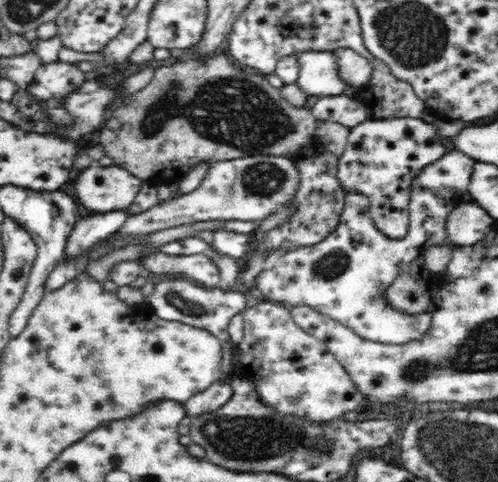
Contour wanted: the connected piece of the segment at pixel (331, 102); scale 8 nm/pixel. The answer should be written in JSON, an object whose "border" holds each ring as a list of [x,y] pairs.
{"border":[[[345,95],[320,97],[310,111],[316,120],[331,121],[351,130],[369,119],[364,103]]]}

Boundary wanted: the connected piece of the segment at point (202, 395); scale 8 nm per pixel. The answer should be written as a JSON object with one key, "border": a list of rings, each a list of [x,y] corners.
{"border":[[[232,377],[229,381],[228,379],[220,379],[206,390],[194,394],[186,402],[183,402],[182,405],[184,405],[186,417],[190,418],[214,412],[224,406],[232,396],[232,388],[234,386],[230,384],[231,380]]]}

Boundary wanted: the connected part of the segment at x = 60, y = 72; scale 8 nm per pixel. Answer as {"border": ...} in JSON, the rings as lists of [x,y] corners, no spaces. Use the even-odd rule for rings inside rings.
{"border":[[[50,62],[36,70],[29,94],[49,109],[47,118],[57,126],[70,126],[72,115],[61,111],[66,96],[80,89],[86,81],[84,72],[76,64]]]}

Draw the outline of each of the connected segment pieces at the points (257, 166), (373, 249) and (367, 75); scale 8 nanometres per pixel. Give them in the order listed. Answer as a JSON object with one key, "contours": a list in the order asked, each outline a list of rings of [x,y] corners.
{"contours":[[[[246,156],[234,160],[221,160],[209,166],[197,190],[164,201],[146,212],[129,215],[117,234],[142,236],[158,230],[206,222],[206,220],[246,221],[260,223],[282,207],[290,204],[298,192],[300,175],[291,156]]],[[[459,150],[448,152],[425,166],[422,170],[420,184],[411,192],[409,200],[409,217],[406,236],[394,240],[382,233],[370,216],[369,199],[362,193],[345,193],[343,195],[342,212],[338,216],[338,225],[319,241],[318,244],[286,250],[276,260],[272,269],[262,271],[253,283],[267,300],[273,300],[284,306],[288,304],[307,304],[318,312],[348,326],[366,340],[378,341],[382,344],[406,344],[407,341],[422,337],[431,328],[431,313],[408,315],[392,308],[384,299],[386,288],[400,276],[406,267],[422,254],[427,245],[448,245],[446,223],[448,215],[458,204],[464,202],[467,189],[472,178],[476,160]]],[[[338,48],[333,53],[343,82],[362,88],[371,80],[372,67],[361,54],[348,48]]]]}

